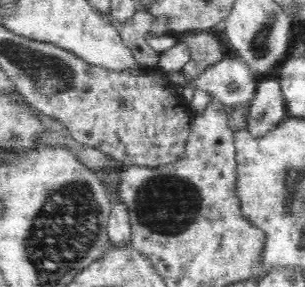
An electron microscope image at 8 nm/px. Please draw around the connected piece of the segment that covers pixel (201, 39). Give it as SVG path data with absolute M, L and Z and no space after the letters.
M211 31L188 32L175 37L177 37L179 43L186 44L186 47L190 50L189 62L187 62L187 65L181 70L181 73L187 78L199 76L199 74L205 72L209 66L214 66L216 62L219 62L226 53L221 39Z

